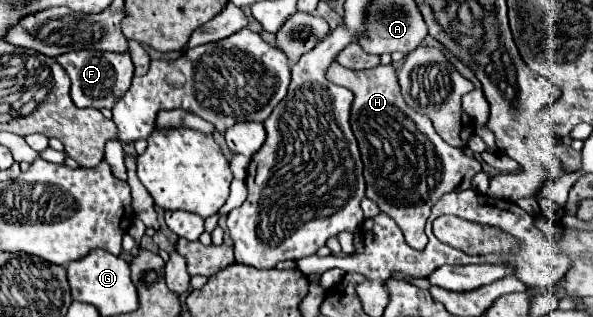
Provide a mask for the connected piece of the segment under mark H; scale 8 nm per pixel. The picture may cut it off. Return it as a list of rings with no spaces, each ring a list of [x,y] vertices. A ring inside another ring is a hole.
[[[333,62],[327,70],[327,80],[345,86],[355,94],[351,128],[365,164],[365,196],[397,222],[411,248],[423,250],[427,246],[425,222],[433,204],[445,192],[457,190],[463,180],[473,178],[481,170],[481,164],[475,158],[465,156],[461,148],[443,142],[429,118],[405,104],[393,64],[369,70],[349,70],[339,62]]]

